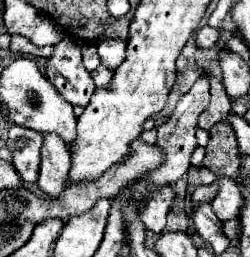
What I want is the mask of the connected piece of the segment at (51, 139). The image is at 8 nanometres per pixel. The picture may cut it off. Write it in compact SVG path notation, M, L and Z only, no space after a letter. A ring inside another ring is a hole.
M44 134L44 144L40 150L42 162L40 162L40 174L38 174L38 186L44 194L56 196L60 190L64 190L64 178L68 178L68 148L64 140L58 134Z

